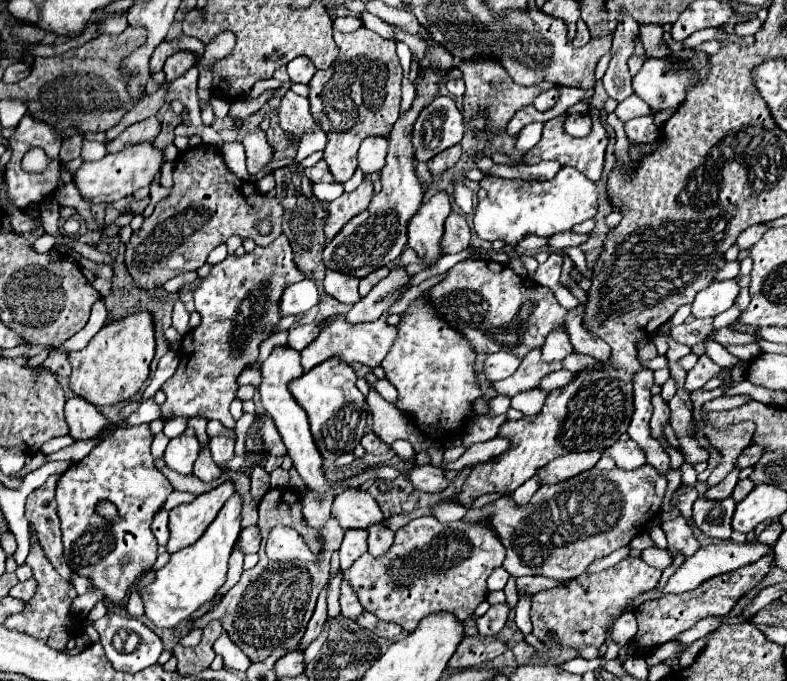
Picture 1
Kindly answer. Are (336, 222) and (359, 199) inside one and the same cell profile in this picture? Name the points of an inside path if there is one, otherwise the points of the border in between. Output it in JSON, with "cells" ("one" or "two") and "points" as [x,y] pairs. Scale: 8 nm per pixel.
{"cells":"one","points":[[350,212]]}

